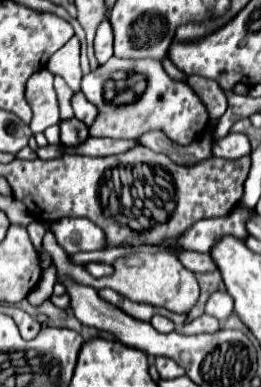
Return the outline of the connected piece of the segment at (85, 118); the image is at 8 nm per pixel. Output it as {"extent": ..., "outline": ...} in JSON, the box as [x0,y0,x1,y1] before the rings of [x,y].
{"extent":[72,92,96,124],"outline":[[[76,92],[72,98],[72,108],[78,120],[82,120],[84,124],[92,124],[92,120],[96,118],[96,108],[92,108],[92,104],[86,100],[86,96],[82,92]]]}

